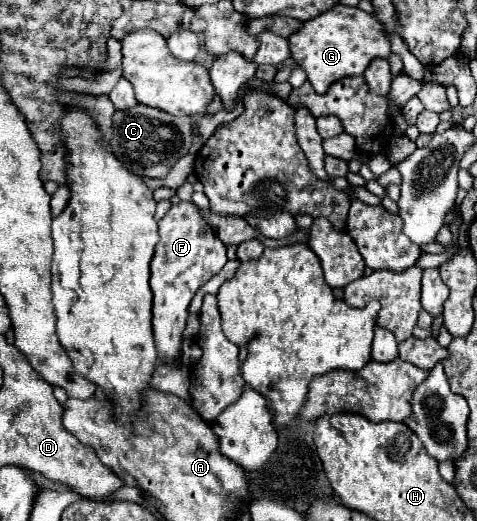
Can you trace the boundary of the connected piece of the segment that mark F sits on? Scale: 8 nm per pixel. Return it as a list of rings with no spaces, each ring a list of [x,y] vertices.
[[[193,203],[171,205],[167,215],[159,221],[159,243],[151,261],[151,291],[153,291],[153,339],[157,355],[165,365],[173,365],[181,355],[181,335],[187,321],[187,307],[197,289],[221,271],[227,263],[225,245],[215,231],[203,221]]]

